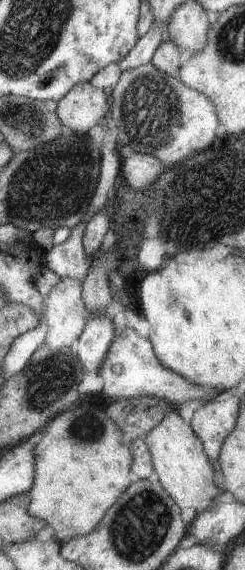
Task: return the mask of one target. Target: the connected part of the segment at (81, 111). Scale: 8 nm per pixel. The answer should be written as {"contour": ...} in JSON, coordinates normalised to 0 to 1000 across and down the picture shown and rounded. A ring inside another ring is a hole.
{"contour":[[[343,144],[314,146],[233,179],[229,202],[261,228],[343,235],[420,212],[445,195],[429,160]]]}

